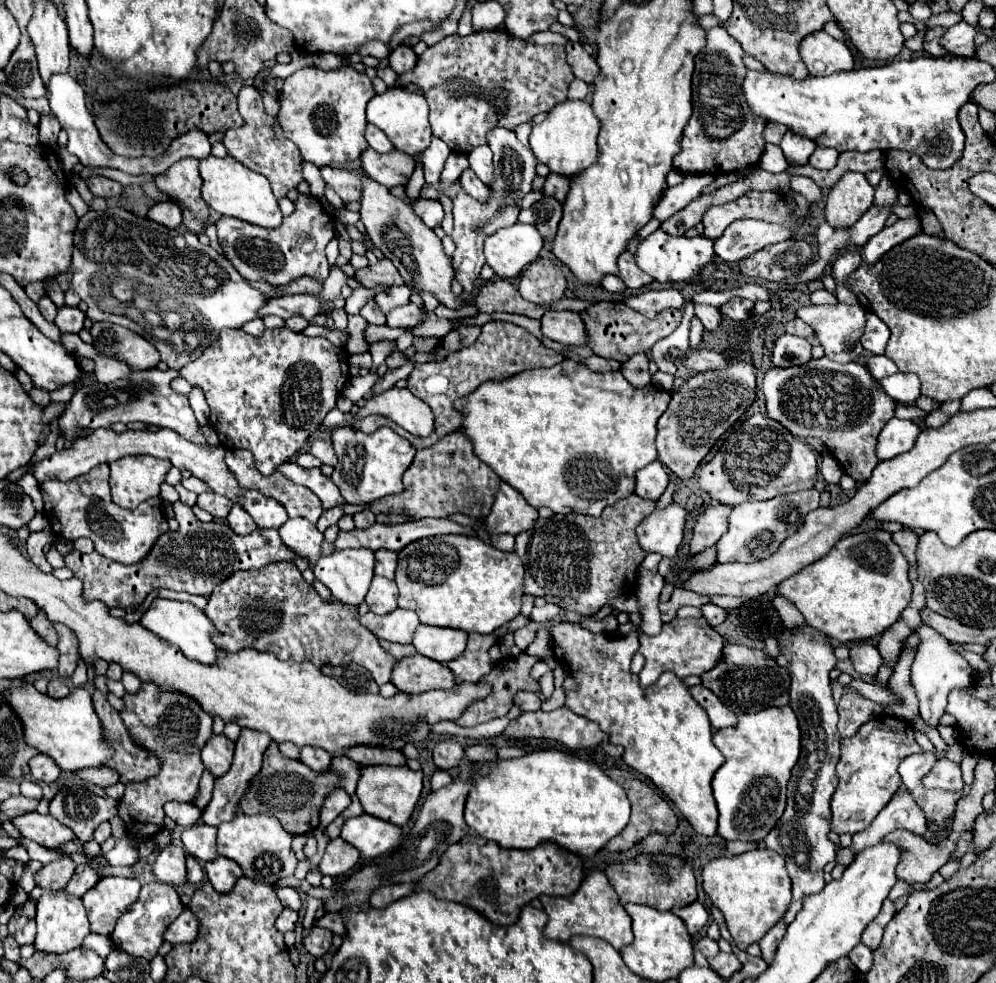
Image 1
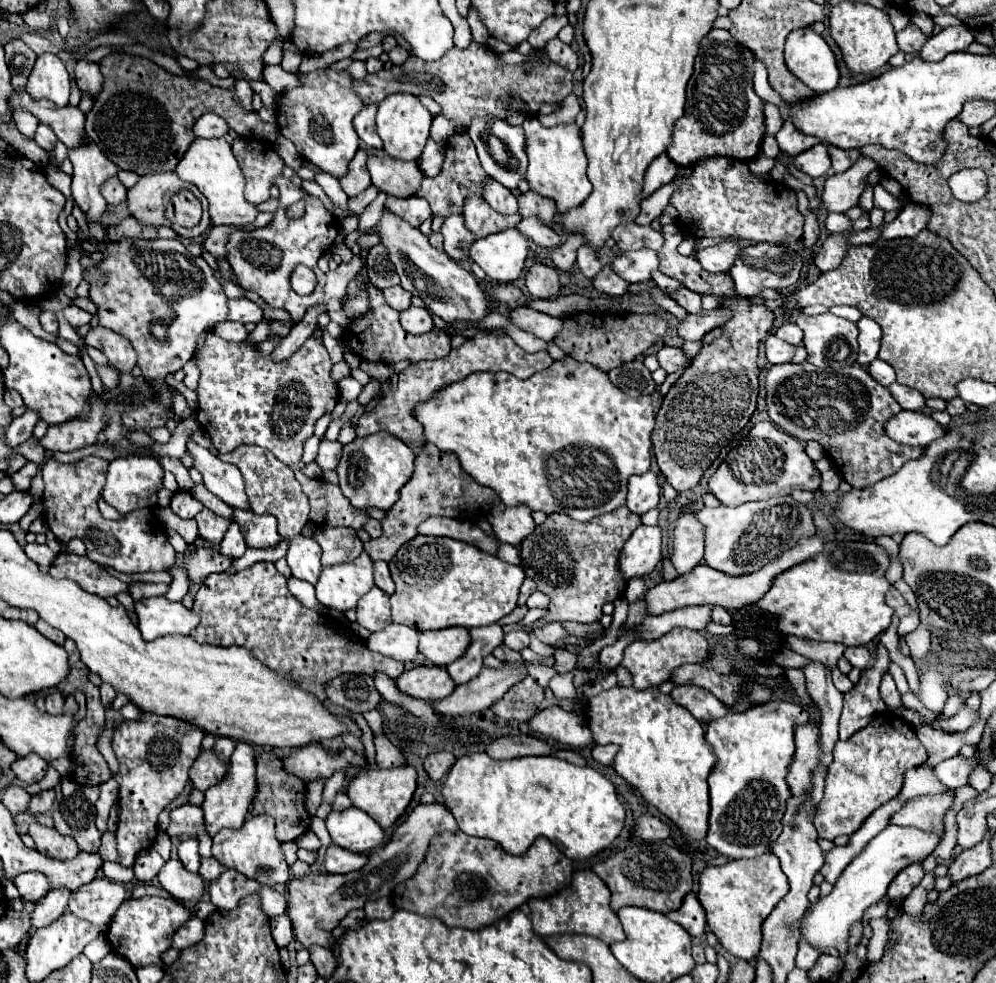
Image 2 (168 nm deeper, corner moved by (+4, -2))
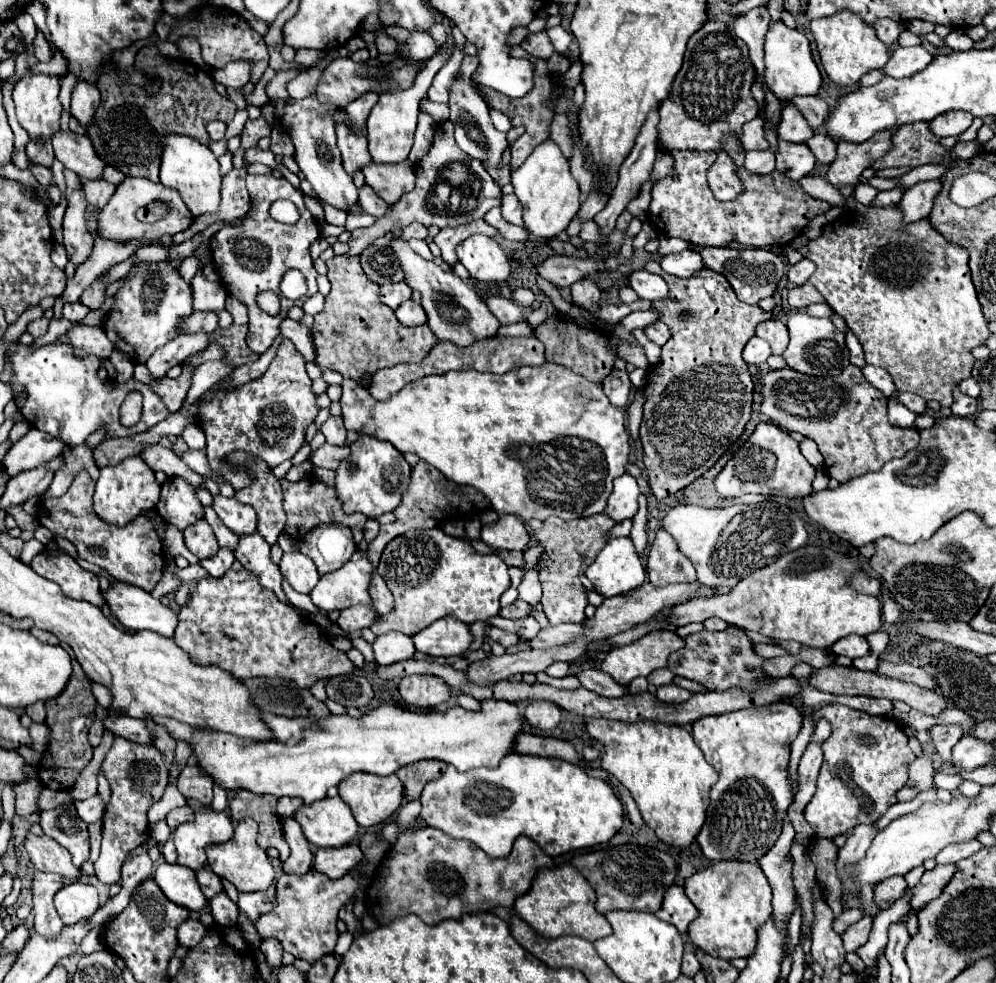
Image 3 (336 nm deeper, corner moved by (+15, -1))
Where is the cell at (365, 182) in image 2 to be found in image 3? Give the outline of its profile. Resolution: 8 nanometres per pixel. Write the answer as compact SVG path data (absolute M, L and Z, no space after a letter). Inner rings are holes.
M338 125L336 133L338 133L338 149L342 151L342 165L346 173L352 177L360 169L360 165L372 161L368 153L366 137L352 133L348 125Z

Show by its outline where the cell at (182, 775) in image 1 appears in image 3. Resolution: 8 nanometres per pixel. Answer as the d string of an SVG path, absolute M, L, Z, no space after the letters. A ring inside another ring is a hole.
M114 737L110 751L102 763L104 775L110 781L112 799L104 813L104 831L102 831L102 851L98 861L94 863L96 875L102 883L118 883L122 861L130 851L140 847L150 839L150 827L146 819L148 807L158 801L168 785L168 769L162 753L154 745L140 745L124 737Z

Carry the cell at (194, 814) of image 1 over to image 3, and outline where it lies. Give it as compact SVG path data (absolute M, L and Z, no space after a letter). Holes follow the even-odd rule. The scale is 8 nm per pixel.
M184 805L184 807L172 809L172 811L166 815L166 823L168 823L168 827L176 829L178 825L182 825L182 823L190 821L190 815L194 815L194 811L192 811L188 805Z

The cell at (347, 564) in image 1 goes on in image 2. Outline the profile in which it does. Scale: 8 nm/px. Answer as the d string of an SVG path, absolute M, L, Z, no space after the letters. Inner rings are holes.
M363 552L353 562L325 566L317 582L317 600L333 610L347 612L373 588L373 562Z

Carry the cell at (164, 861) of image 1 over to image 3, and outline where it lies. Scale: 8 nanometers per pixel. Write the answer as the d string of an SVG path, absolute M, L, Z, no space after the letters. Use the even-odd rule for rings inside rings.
M160 863L154 871L154 881L162 889L162 893L180 907L186 907L190 911L202 911L208 903L198 887L194 871L188 867Z

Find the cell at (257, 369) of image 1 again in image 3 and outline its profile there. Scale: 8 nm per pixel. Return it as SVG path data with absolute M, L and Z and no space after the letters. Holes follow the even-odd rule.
M284 339L276 359L272 361L272 365L268 367L268 371L254 381L248 381L244 385L228 385L218 389L216 393L212 393L212 397L200 401L198 405L198 413L196 413L196 423L200 425L200 429L206 435L206 453L208 453L208 461L212 467L212 480L217 481L219 475L235 489L247 487L252 482L252 477L245 471L232 469L226 463L226 457L230 451L234 449L244 449L252 455L262 457L270 467L280 465L282 461L294 457L294 453L302 447L304 443L304 435L306 435L306 427L316 419L318 415L318 405L316 405L316 393L312 391L312 381L306 373L306 361L304 357L298 353L298 349L294 347L294 343L290 339Z

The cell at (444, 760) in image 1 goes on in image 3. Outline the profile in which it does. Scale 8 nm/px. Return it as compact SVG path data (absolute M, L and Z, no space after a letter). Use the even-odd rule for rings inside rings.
M424 759L424 761L416 761L410 765L404 765L396 771L396 775L400 777L400 781L404 783L404 791L406 791L406 799L418 799L424 785L432 779L438 779L444 769L448 765L444 761L436 761L436 759ZM410 793L410 795L408 795Z

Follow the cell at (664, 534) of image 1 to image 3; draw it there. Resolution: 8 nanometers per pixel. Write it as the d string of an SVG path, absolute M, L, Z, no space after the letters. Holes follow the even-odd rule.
M614 537L588 567L586 577L604 597L612 597L640 587L646 579L646 571L632 539Z

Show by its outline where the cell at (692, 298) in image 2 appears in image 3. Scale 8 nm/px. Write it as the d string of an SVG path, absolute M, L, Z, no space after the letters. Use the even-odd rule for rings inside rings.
M634 271L630 275L630 287L648 301L664 301L670 297L668 285L660 275L652 275L648 271Z

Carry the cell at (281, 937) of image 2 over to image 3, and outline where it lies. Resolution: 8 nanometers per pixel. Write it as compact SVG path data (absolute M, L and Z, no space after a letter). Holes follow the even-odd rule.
M262 939L260 951L266 955L266 961L268 961L272 967L280 967L280 965L282 965L282 945L280 945L280 941Z

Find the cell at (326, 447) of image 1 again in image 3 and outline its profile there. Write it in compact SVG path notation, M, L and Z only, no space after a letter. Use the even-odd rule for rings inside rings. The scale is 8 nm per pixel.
M324 443L320 449L316 449L310 457L314 467L326 467L326 469L336 469L336 465L348 457L348 447L336 447L330 443Z

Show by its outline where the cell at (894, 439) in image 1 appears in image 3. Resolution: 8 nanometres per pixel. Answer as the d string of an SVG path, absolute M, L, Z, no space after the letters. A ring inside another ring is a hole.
M890 397L890 403L888 403L888 421L890 421L890 425L902 427L902 429L912 429L916 417L918 415L908 411L904 405L900 405L896 401L896 397Z

